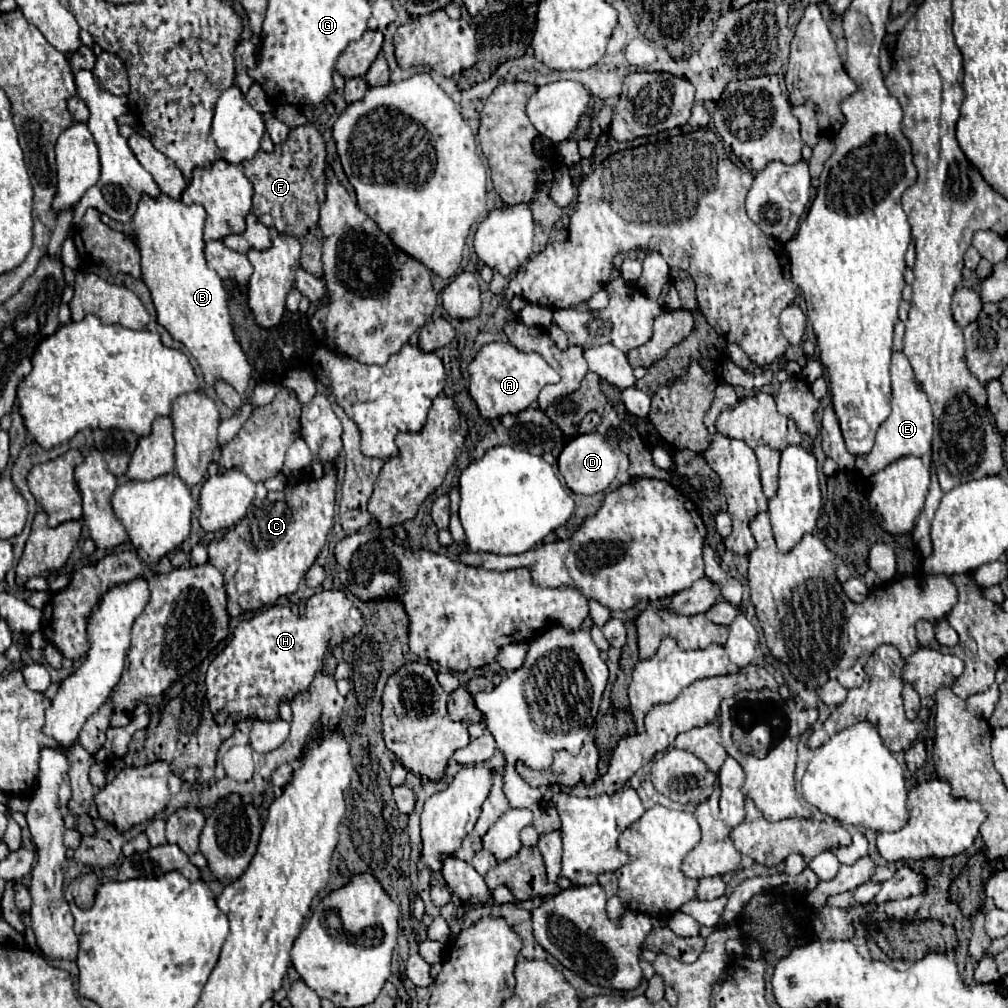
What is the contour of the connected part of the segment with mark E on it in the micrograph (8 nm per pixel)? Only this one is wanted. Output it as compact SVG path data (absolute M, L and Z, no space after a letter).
M894 351L892 353L890 377L892 377L892 413L888 415L888 419L878 429L874 449L868 455L864 455L864 457L856 457L856 467L866 477L878 473L880 469L884 469L886 465L890 465L892 461L896 461L900 457L906 457L906 455L922 457L922 455L930 453L930 443L932 443L932 409L930 409L928 397L916 385L914 375L912 375L912 367L910 367L910 363L908 363L908 359L904 357L902 351Z

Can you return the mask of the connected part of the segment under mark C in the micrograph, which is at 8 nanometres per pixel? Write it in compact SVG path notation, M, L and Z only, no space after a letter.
M330 467L322 479L302 479L290 481L282 491L268 491L264 507L252 507L248 515L220 539L208 543L208 561L224 575L226 595L228 595L228 615L240 617L246 611L272 605L282 595L292 595L304 573L314 565L320 549L326 543L326 535L334 519L334 499L336 497L336 471Z

